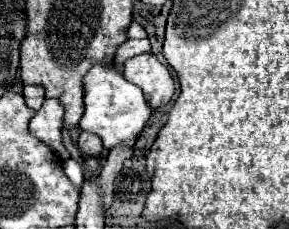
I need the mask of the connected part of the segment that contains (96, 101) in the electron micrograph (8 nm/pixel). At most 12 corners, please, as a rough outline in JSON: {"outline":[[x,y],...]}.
{"outline":[[115,65],[85,75],[83,131],[133,147],[151,117]]}

